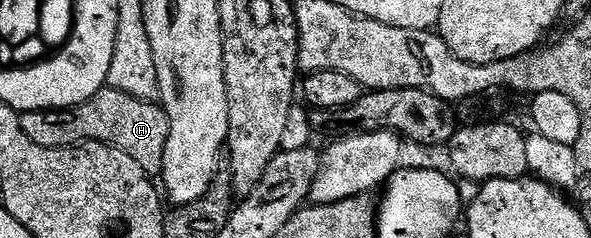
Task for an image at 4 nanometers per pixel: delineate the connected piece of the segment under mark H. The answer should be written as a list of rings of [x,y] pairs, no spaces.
[[[111,87],[99,89],[87,102],[68,110],[42,110],[20,113],[23,134],[44,148],[71,148],[82,142],[111,144],[131,154],[139,166],[151,178],[160,177],[163,170],[163,154],[167,150],[169,119],[160,103],[140,100],[126,92]]]

